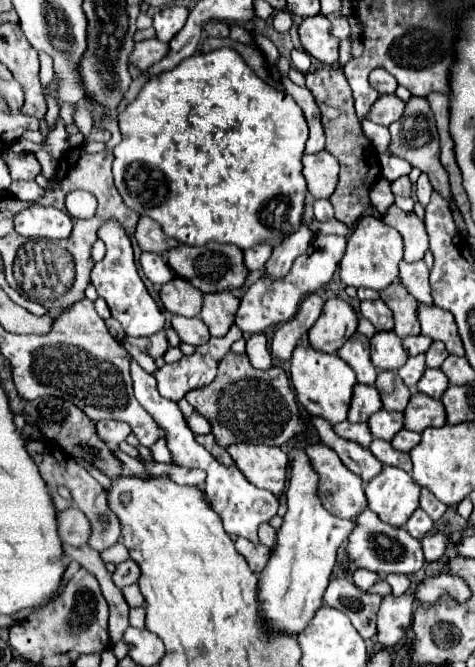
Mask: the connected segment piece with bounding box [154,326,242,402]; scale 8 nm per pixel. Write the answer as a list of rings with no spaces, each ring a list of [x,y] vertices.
[[[232,326],[228,330],[228,334],[224,338],[210,338],[206,344],[202,346],[196,346],[196,352],[192,356],[184,356],[182,360],[174,362],[174,364],[164,364],[162,368],[158,368],[154,372],[154,378],[158,382],[158,390],[164,398],[168,400],[180,400],[184,398],[186,392],[194,390],[194,388],[202,388],[202,386],[208,386],[214,378],[216,378],[216,364],[218,360],[230,352],[230,346],[242,338],[242,330],[238,326]]]

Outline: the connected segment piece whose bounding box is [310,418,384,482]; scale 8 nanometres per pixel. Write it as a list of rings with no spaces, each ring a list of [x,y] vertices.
[[[310,418],[310,420],[316,428],[316,432],[320,434],[322,444],[332,448],[340,456],[342,464],[348,470],[352,470],[354,474],[358,474],[364,482],[370,482],[372,478],[376,478],[382,472],[384,464],[380,460],[374,460],[374,454],[370,452],[370,448],[364,448],[360,444],[354,444],[352,440],[338,436],[332,430],[332,426],[322,418]]]

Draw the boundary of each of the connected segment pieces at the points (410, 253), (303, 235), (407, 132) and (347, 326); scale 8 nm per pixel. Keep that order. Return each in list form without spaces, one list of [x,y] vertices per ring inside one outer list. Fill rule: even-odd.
[[[396,206],[382,216],[382,220],[396,228],[404,238],[404,262],[418,262],[428,252],[428,234],[424,222],[414,212],[404,212]]]
[[[308,198],[306,208],[304,208],[304,216],[302,216],[302,228],[298,232],[290,234],[286,240],[280,242],[280,246],[274,248],[270,260],[266,262],[266,276],[282,278],[290,270],[292,262],[302,252],[306,252],[306,248],[308,248],[308,244],[310,244],[310,240],[314,236],[314,232],[308,226],[312,220],[314,220],[314,208],[312,208],[312,200]]]
[[[412,96],[410,102],[406,104],[406,110],[404,110],[404,116],[402,120],[390,124],[390,146],[388,146],[388,154],[390,156],[398,156],[398,158],[404,158],[406,162],[410,162],[412,166],[420,168],[424,174],[428,174],[430,178],[430,184],[432,188],[450,204],[452,202],[452,192],[450,192],[450,184],[448,184],[448,176],[446,176],[446,170],[442,168],[440,160],[438,160],[438,132],[436,132],[436,126],[434,126],[434,116],[428,108],[428,102],[424,98],[416,98]]]
[[[330,298],[324,304],[322,316],[308,332],[310,346],[320,352],[336,354],[340,346],[356,332],[356,324],[358,316],[348,302],[340,298]]]

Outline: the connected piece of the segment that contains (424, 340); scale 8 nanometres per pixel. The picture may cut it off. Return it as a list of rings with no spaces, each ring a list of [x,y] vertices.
[[[410,336],[410,338],[404,338],[402,340],[404,342],[404,348],[406,348],[406,352],[410,354],[410,356],[416,356],[416,354],[422,354],[422,352],[426,352],[428,348],[430,348],[430,344],[432,344],[432,338],[428,338],[428,336]]]

